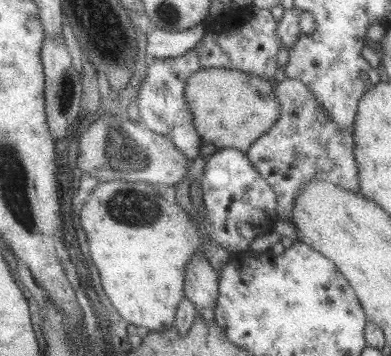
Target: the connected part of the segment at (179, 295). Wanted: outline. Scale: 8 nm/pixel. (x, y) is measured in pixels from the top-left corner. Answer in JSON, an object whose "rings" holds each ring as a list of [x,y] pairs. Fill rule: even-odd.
{"rings":[[[115,179],[99,182],[87,196],[80,223],[91,242],[90,256],[101,270],[105,293],[121,316],[149,331],[173,328],[186,295],[189,261],[205,250],[203,236],[183,206],[165,200],[161,188],[147,181]]]}

